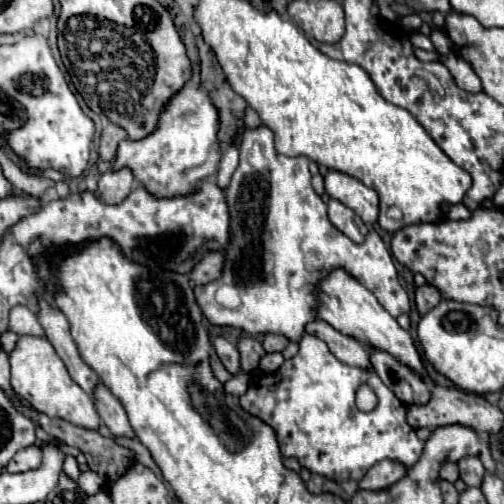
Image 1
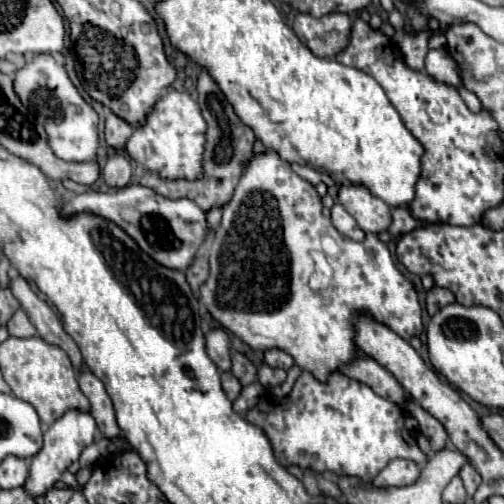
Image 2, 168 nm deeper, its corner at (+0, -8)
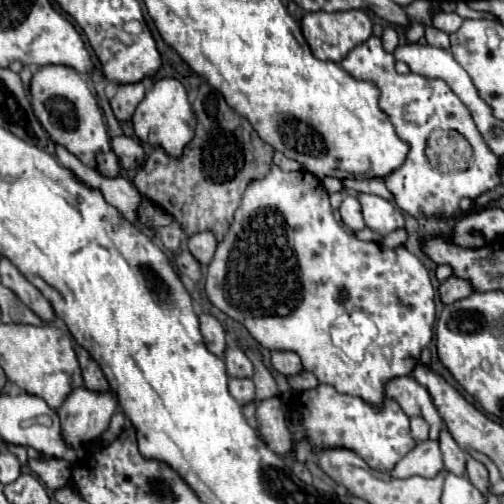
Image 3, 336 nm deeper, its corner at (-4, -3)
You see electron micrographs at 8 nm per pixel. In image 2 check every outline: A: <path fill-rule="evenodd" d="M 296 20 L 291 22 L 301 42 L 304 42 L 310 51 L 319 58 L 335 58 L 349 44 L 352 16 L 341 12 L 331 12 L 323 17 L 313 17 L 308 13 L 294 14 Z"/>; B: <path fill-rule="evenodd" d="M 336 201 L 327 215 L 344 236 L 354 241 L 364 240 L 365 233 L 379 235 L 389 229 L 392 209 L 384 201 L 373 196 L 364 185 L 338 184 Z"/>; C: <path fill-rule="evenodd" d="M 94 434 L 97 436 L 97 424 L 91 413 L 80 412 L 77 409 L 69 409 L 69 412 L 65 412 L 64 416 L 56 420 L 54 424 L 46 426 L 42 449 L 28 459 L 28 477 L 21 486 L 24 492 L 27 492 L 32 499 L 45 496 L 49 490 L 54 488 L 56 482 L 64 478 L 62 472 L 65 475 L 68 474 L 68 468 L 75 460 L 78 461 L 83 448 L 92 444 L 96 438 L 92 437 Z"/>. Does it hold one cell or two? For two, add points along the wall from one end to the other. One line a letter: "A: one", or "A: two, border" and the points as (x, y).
A: one
B: two, border (336, 200), (350, 216), (364, 233)
C: one

